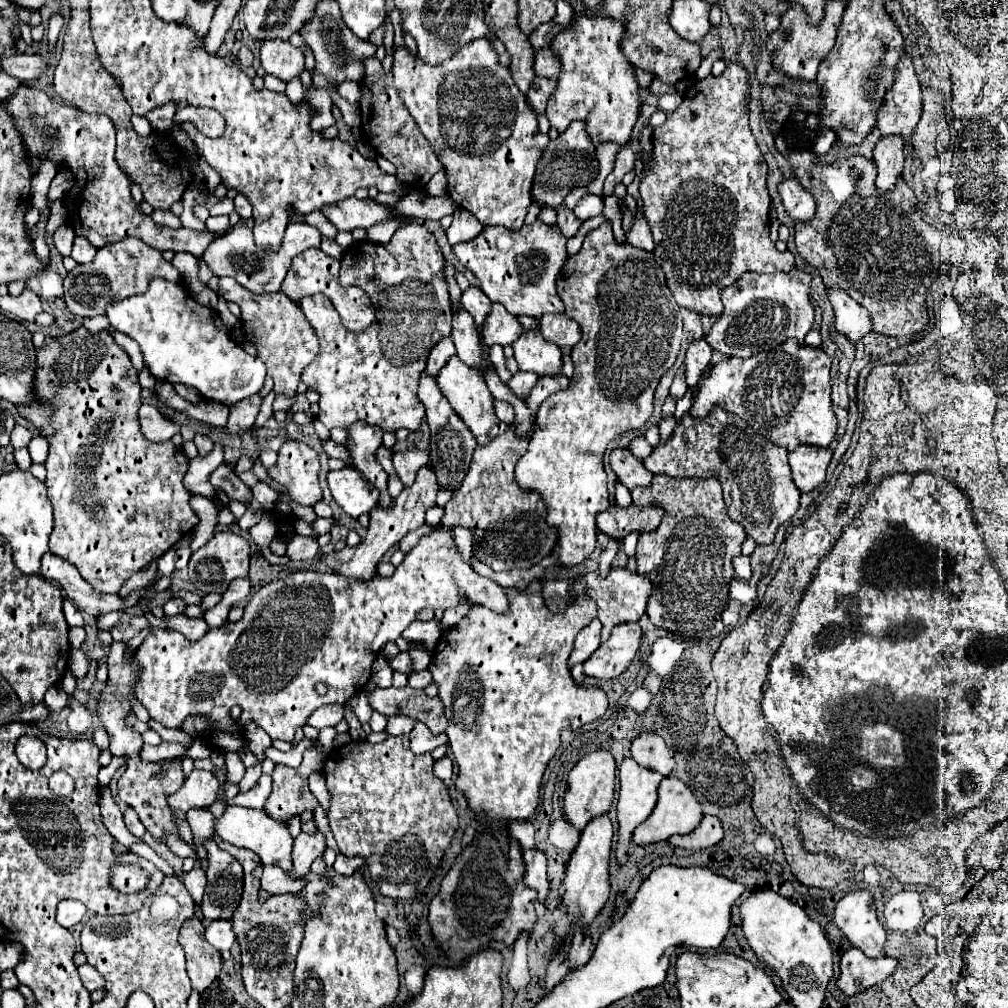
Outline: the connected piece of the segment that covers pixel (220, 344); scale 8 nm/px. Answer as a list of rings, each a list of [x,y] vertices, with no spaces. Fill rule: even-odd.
[[[154,278],[150,288],[140,296],[130,296],[120,302],[112,302],[106,308],[106,316],[114,330],[128,334],[140,344],[140,350],[144,354],[144,362],[152,376],[160,381],[170,384],[186,384],[202,394],[206,400],[220,402],[224,406],[232,406],[252,394],[258,394],[264,378],[266,378],[266,366],[258,356],[250,356],[242,346],[238,346],[222,322],[220,314],[212,308],[200,304],[196,298],[188,294],[188,290],[180,282],[170,282],[164,278]]]

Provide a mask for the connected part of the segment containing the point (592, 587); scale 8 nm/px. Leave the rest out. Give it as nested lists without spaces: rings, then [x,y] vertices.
[[[612,568],[608,576],[600,578],[600,572],[588,572],[586,576],[586,592],[598,604],[598,620],[602,622],[602,642],[608,640],[612,628],[620,622],[638,622],[646,612],[646,602],[652,592],[652,582],[646,574],[630,572],[628,568]]]

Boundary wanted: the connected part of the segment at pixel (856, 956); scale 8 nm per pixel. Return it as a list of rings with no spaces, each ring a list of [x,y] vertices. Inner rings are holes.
[[[848,948],[840,960],[840,978],[836,984],[846,996],[852,996],[886,980],[896,970],[896,964],[896,958],[868,958],[862,950]]]

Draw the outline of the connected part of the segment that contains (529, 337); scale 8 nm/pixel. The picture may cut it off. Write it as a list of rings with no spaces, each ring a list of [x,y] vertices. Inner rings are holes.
[[[540,328],[522,332],[522,336],[512,344],[514,358],[520,370],[536,372],[538,376],[556,376],[562,366],[562,352],[554,342],[544,340]]]

